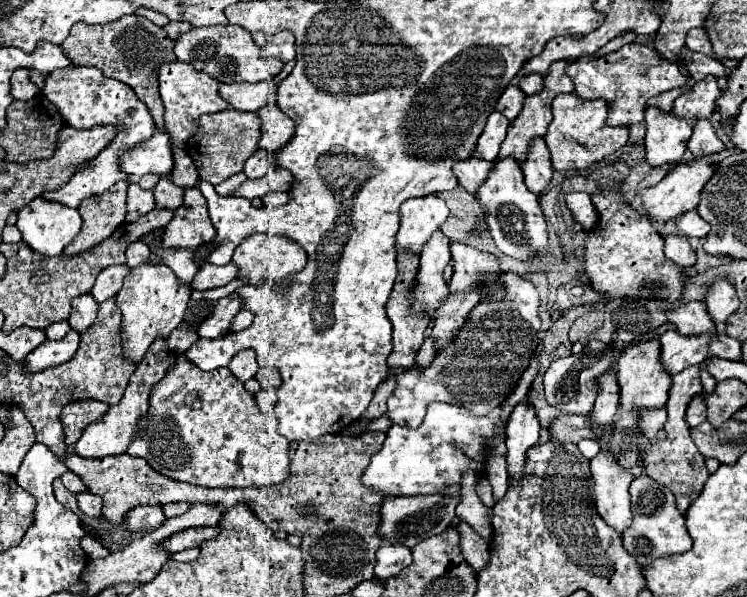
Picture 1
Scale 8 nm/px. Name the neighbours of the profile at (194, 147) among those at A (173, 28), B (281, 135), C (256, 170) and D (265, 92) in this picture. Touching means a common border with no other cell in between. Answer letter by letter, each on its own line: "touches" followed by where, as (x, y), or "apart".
A: apart
B: touches (261, 128)
C: touches (248, 158)
D: touches (243, 111)

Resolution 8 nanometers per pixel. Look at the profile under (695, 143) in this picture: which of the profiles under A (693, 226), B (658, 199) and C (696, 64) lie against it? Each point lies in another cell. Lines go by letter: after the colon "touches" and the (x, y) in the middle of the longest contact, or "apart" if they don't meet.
A: apart
B: touches (700, 157)
C: apart

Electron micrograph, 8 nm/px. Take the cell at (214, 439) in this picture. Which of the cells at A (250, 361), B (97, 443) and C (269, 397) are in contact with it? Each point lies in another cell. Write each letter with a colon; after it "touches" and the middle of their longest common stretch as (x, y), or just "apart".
A: touches (233, 375)
B: touches (148, 401)
C: touches (260, 408)

